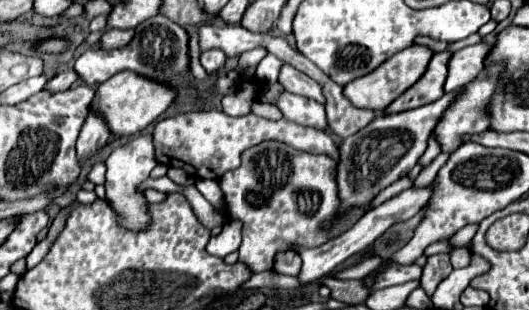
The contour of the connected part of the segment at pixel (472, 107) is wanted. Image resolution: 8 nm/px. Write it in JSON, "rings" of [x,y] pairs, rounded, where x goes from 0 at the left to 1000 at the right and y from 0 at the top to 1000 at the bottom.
{"rings":[[[928,210],[924,223],[913,223],[909,242],[902,242],[898,261],[890,261],[879,294],[864,313],[860,339],[841,365],[837,390],[822,410],[822,435],[826,435],[826,461],[834,468],[834,487],[837,494],[856,494],[868,468],[879,461],[879,442],[883,435],[909,435],[924,390],[921,390],[921,339],[924,339],[924,319],[936,294],[936,274],[940,274],[940,255],[947,248],[947,229],[951,229],[951,210]]]}

